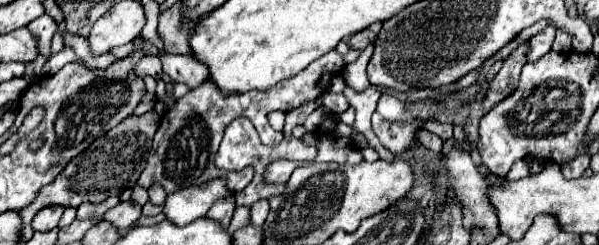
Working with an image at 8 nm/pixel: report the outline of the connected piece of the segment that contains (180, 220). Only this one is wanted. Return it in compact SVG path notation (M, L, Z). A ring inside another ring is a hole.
M212 179L210 183L198 187L186 187L166 197L164 215L174 225L188 225L198 217L204 217L206 211L212 207L214 199L222 195L230 195L222 179Z

